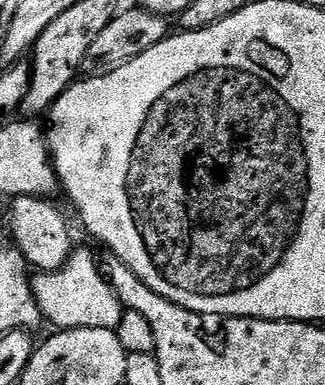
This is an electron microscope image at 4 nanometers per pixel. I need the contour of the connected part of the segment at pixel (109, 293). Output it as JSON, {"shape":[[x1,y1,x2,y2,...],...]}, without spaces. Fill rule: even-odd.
{"shape":[[74,248,69,260,59,270,38,272,32,278,33,294,46,322,62,329,112,329,116,330,123,312,121,300,109,284,106,274,97,266,89,249]]}

